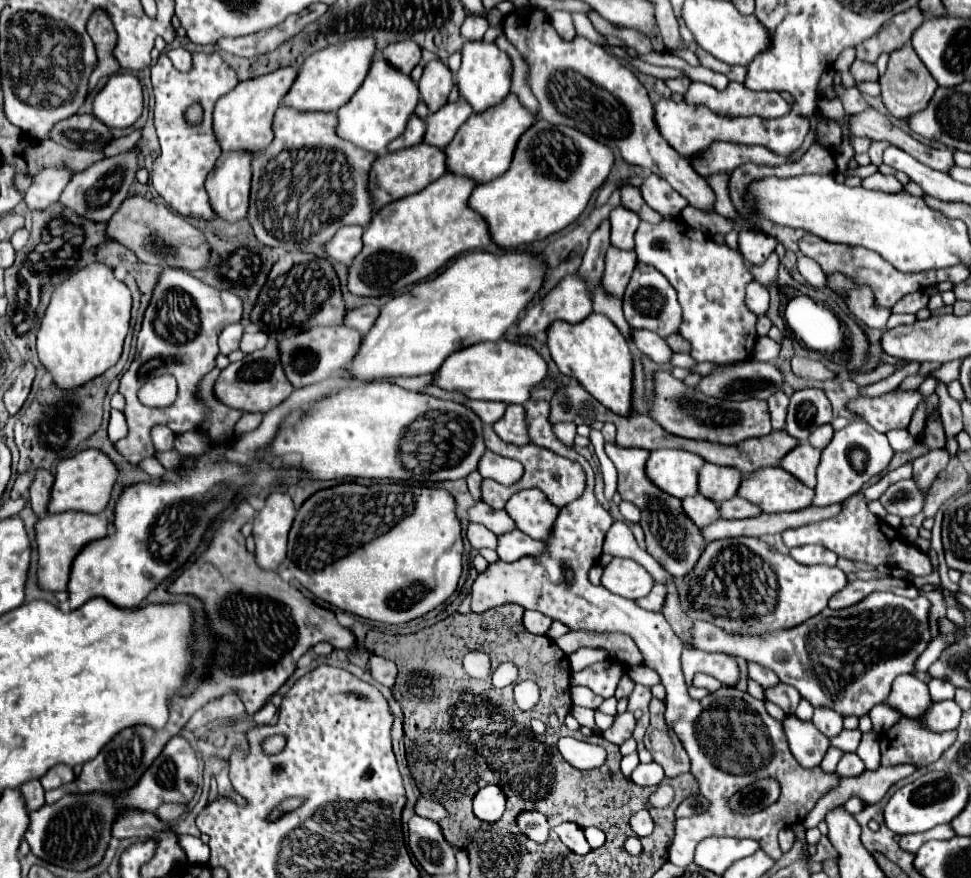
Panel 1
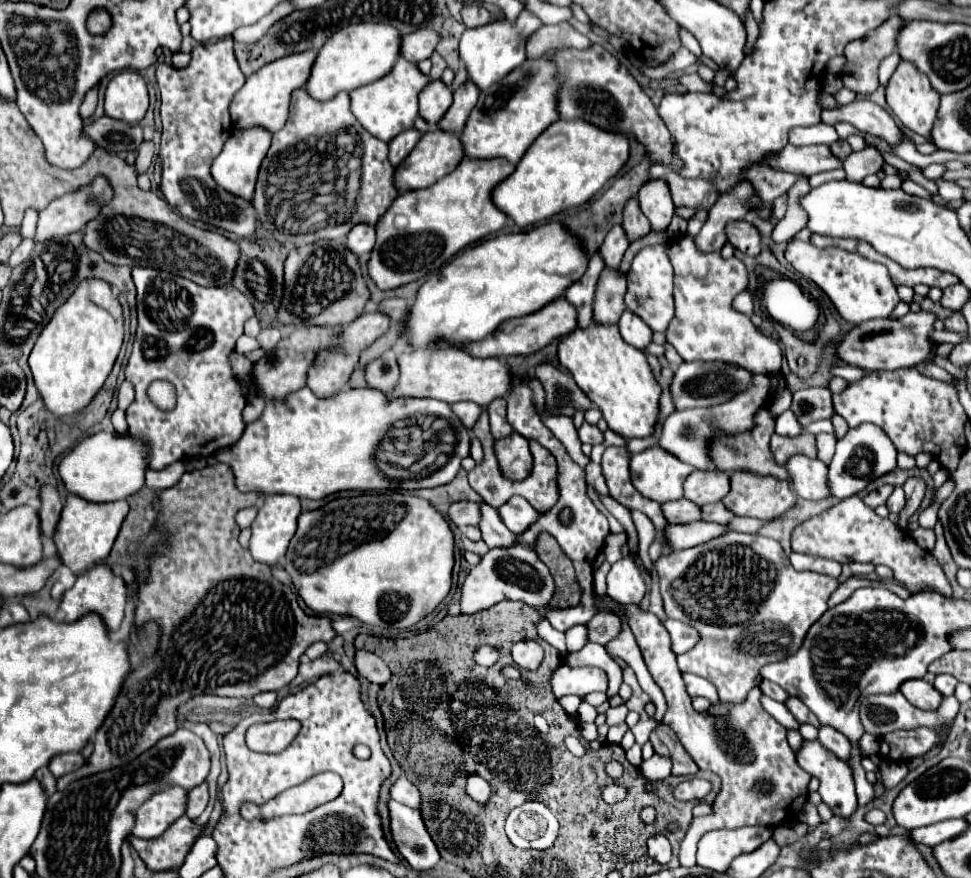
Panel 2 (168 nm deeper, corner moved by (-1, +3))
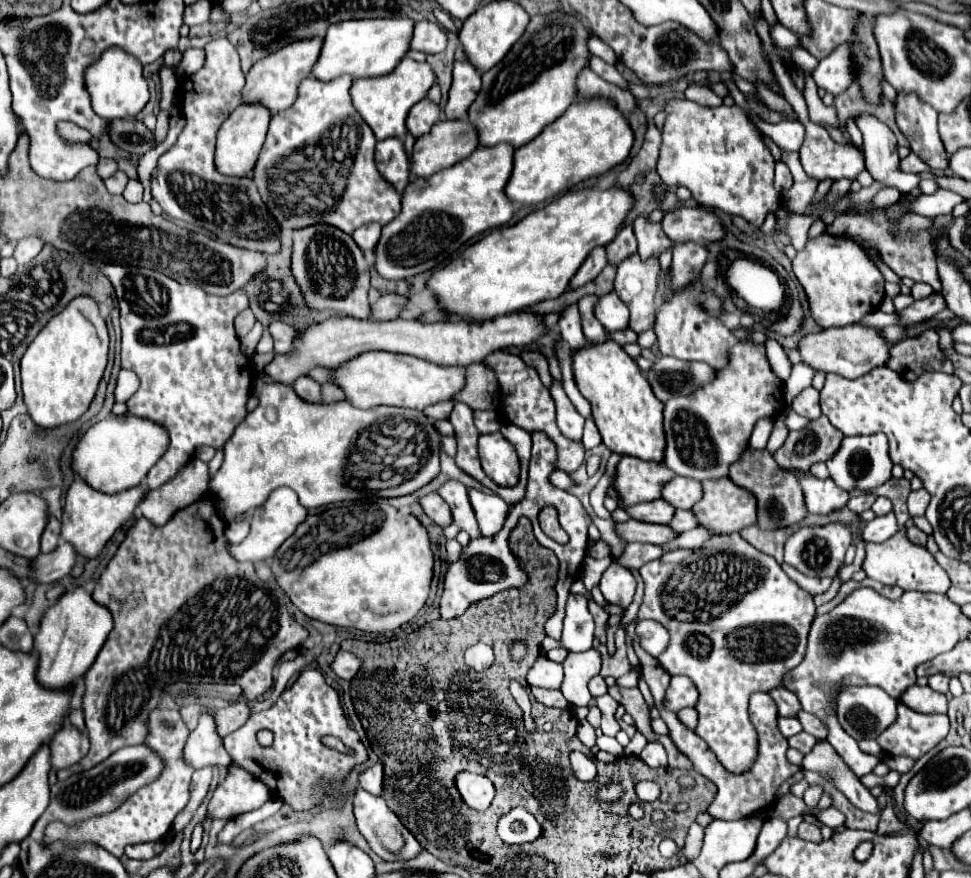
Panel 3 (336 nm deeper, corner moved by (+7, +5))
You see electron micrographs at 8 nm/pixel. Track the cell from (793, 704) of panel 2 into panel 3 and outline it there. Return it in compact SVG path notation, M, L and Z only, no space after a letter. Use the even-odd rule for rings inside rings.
M800 711L796 717L802 723L804 731L808 731L810 735L814 735L816 739L826 739L826 727L822 727L822 721L818 721L814 715L810 715L806 711Z

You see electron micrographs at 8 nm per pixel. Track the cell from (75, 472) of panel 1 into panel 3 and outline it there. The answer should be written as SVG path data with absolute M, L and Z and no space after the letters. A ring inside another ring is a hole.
M128 413L120 417L112 415L104 421L98 421L82 435L72 451L70 467L74 477L86 481L96 491L114 495L140 485L150 467L154 467L154 463L160 459L162 451L166 451L166 443L166 431L162 431L156 423Z

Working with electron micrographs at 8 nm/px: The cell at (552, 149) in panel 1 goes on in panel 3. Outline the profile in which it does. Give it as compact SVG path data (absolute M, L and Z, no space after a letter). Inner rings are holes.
M594 99L594 103L572 103L566 113L560 115L554 123L546 125L536 139L514 151L514 171L506 183L506 195L512 203L518 205L538 205L550 201L574 189L582 181L600 177L602 173L608 173L610 169L620 165L628 157L632 143L634 133L624 115L614 107L614 103L598 103L598 99Z

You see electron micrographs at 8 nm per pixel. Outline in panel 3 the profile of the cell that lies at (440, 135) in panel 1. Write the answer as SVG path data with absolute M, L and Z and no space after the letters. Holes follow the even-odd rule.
M456 61L454 63L454 79L452 87L448 93L448 103L446 103L446 119L466 119L466 111L470 103L476 99L480 91L480 75L470 67L466 61Z

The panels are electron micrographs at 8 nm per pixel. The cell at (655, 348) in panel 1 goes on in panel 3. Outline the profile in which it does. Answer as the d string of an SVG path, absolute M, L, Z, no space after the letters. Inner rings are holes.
M612 291L604 297L600 297L598 305L596 305L596 317L598 321L604 325L604 329L608 333L616 333L616 331L624 331L630 325L630 311L628 307L618 299L618 295Z

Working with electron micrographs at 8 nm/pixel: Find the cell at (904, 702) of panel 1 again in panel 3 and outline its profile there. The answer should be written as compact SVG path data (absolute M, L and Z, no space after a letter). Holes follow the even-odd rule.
M912 685L910 689L906 689L900 695L900 703L904 703L906 707L910 707L918 713L946 713L946 709L948 709L946 695L936 693L928 685L924 685L924 687Z

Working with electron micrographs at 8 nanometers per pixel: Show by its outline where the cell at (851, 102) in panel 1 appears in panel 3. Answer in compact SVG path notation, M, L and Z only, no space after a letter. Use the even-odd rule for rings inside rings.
M860 113L856 117L856 125L864 137L862 153L866 159L866 169L876 181L882 181L886 187L896 187L908 195L920 183L920 177L898 171L900 157L896 135L886 123L870 113Z

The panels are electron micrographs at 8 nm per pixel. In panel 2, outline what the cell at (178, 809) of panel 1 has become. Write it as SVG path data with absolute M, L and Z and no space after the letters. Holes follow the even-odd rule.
M202 783L198 787L194 787L188 793L188 809L186 809L186 817L190 817L192 821L198 819L202 815L202 811L208 805L208 785Z

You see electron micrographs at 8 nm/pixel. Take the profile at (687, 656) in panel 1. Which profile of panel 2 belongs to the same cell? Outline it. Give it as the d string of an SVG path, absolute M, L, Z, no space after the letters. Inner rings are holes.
M724 533L692 549L662 555L656 559L656 571L666 615L692 625L700 635L694 649L678 655L680 671L708 679L718 689L720 703L732 705L746 701L748 691L760 685L762 665L782 661L802 647L810 625L828 609L826 601L838 587L838 581L828 575L796 571L778 541L748 533Z

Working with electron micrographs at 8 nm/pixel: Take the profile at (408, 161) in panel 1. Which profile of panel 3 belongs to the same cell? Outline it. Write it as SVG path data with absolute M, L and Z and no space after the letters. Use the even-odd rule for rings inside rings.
M438 121L430 133L422 135L414 143L412 161L410 161L410 175L412 177L430 177L454 163L466 159L478 147L478 137L474 135L474 127L468 121Z

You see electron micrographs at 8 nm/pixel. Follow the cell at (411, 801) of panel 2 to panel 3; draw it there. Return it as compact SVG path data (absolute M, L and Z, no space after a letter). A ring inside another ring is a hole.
M376 763L372 769L368 769L360 775L360 787L372 795L384 793L384 767L382 767L382 763Z

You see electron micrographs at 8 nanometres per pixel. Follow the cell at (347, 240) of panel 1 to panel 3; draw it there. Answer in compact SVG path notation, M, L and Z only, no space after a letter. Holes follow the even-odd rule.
M370 223L370 225L362 225L358 227L354 233L352 233L352 239L356 241L356 245L368 253L368 251L374 251L378 239L380 239L380 225L378 223Z

